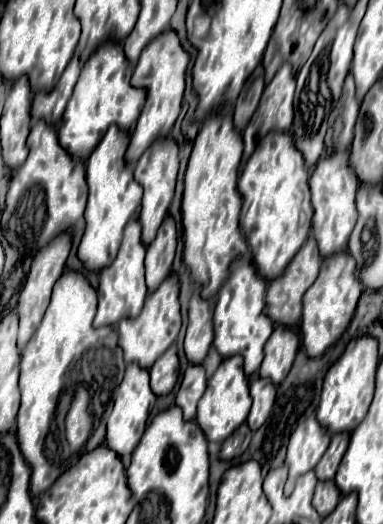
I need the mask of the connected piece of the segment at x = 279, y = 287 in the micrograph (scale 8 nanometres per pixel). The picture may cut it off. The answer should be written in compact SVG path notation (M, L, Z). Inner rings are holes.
M309 236L299 254L287 266L283 278L275 278L267 286L267 314L275 324L297 326L301 320L301 298L305 290L315 282L319 274L319 250L315 250L315 238Z

